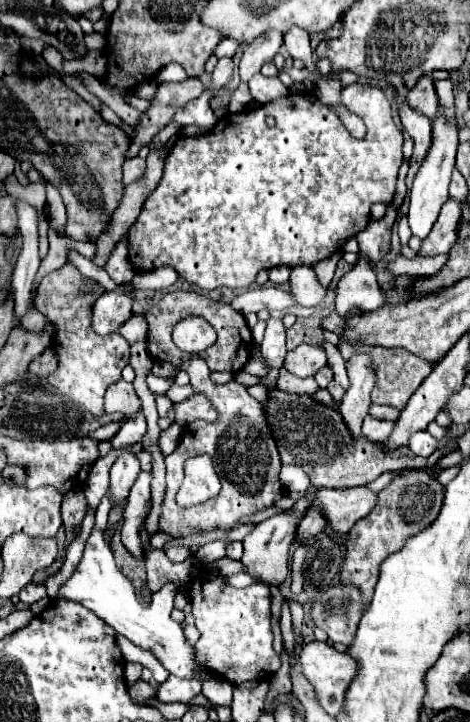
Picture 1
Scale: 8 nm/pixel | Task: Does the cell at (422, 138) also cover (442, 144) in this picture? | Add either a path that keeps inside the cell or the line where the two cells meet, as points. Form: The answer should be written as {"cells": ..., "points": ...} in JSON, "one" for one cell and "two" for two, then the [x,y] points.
{"cells":"two","points":[[409,189],[412,188],[415,176],[431,149],[433,141],[432,123]]}

